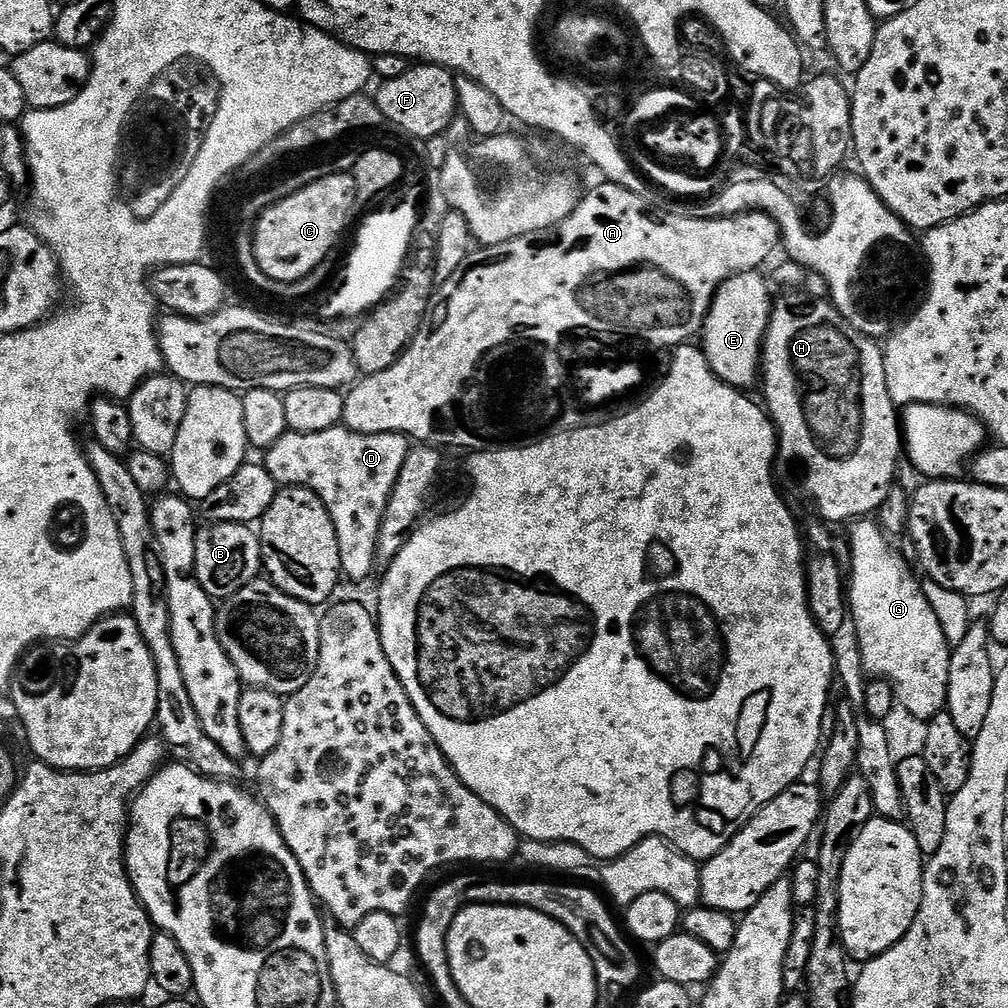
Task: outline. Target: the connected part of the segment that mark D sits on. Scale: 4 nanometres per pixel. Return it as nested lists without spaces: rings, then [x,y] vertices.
[[[337,426],[330,430],[322,430],[318,434],[302,434],[301,432],[287,431],[263,453],[262,463],[266,471],[270,474],[270,478],[276,480],[277,485],[286,488],[308,488],[314,494],[318,494],[318,498],[322,500],[322,506],[326,506],[326,510],[330,514],[330,522],[334,522],[334,530],[338,534],[338,558],[340,559],[340,570],[345,577],[348,576],[352,580],[364,580],[371,574],[372,568],[376,563],[376,546],[378,544],[378,530],[382,524],[382,514],[385,513],[386,506],[390,500],[390,494],[394,488],[394,482],[398,480],[398,474],[402,472],[402,462],[406,460],[406,454],[410,447],[409,437],[404,436],[400,432],[387,432],[386,434],[362,434],[355,432],[343,426]]]

